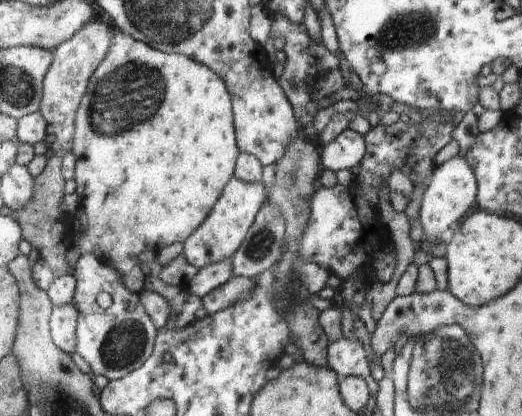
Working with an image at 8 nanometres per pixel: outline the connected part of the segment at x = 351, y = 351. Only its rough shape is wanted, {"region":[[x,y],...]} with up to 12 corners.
{"region":[[340,336],[327,345],[328,367],[338,380],[358,376],[371,396],[378,383],[358,340]]}

